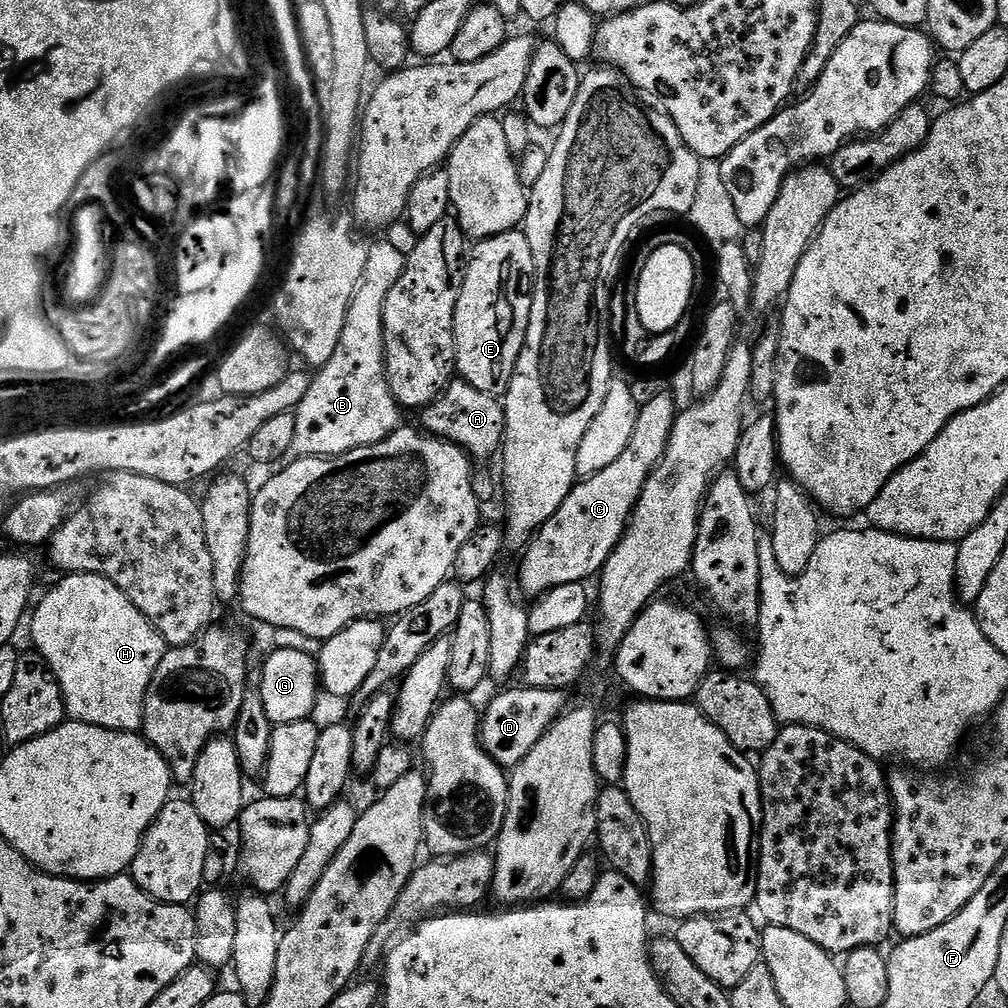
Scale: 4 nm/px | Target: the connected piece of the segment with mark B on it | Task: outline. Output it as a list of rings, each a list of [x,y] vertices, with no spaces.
[[[376,240],[368,244],[366,270],[362,270],[360,284],[350,302],[346,326],[342,326],[342,338],[338,338],[338,350],[334,350],[330,362],[326,362],[326,366],[319,368],[311,377],[310,390],[306,390],[306,398],[302,398],[295,410],[294,442],[290,442],[290,450],[286,450],[285,461],[311,456],[341,456],[355,448],[387,440],[391,432],[401,427],[402,409],[390,390],[384,369],[384,303],[390,290],[394,290],[394,285],[398,283],[398,278],[402,278],[407,261],[405,249],[400,249],[388,240]]]

